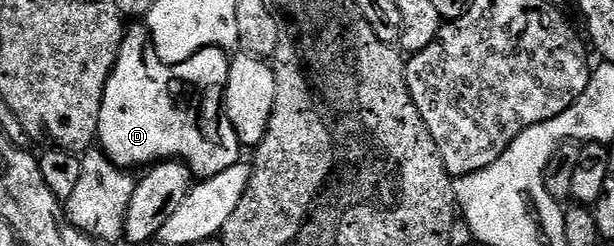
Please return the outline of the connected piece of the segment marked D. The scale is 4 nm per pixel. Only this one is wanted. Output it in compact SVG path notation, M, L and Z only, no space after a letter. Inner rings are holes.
M134 22L126 29L118 61L104 90L100 110L97 143L108 159L120 168L134 170L137 164L153 166L177 160L186 165L195 177L215 176L228 166L239 163L244 146L238 140L232 122L226 117L223 100L230 73L231 57L220 48L206 48L191 60L170 67L157 54L153 38L145 23ZM174 76L183 80L194 92L210 103L214 128L194 128L190 112L174 97Z

